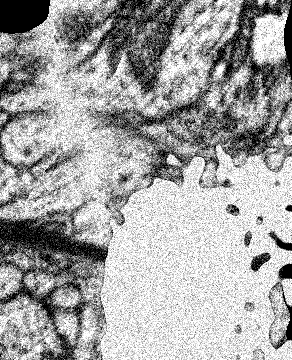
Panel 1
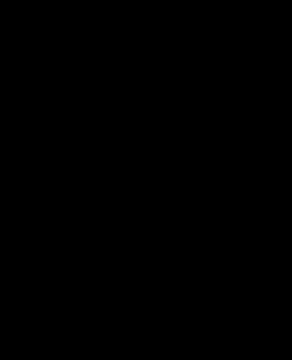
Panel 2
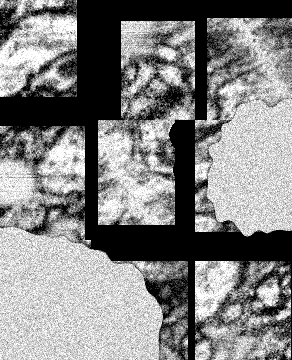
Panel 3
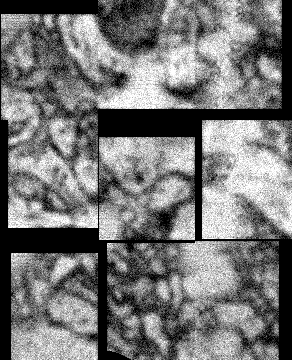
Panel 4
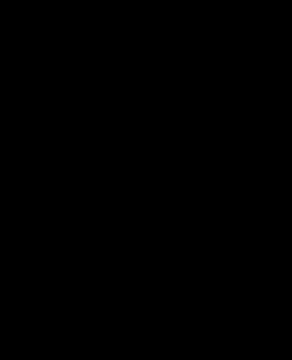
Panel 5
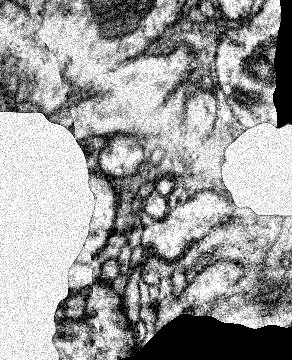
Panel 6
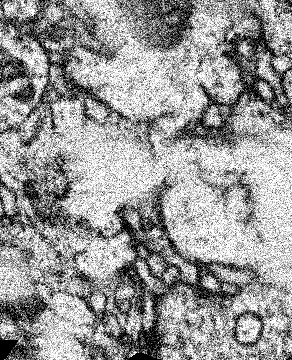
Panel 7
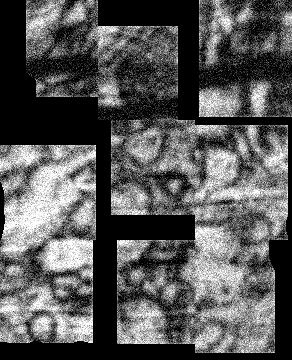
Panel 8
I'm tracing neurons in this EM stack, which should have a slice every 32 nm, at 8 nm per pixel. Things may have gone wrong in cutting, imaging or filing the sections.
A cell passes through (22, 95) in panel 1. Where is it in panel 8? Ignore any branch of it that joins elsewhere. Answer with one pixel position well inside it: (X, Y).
(74, 17)

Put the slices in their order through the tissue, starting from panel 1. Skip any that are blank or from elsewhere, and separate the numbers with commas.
1, 3, 4, 6, 7, 8

